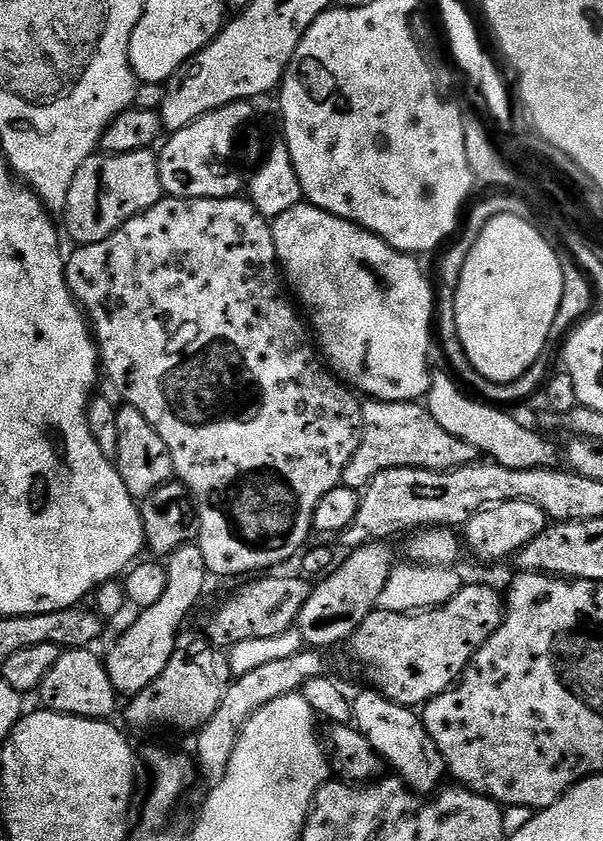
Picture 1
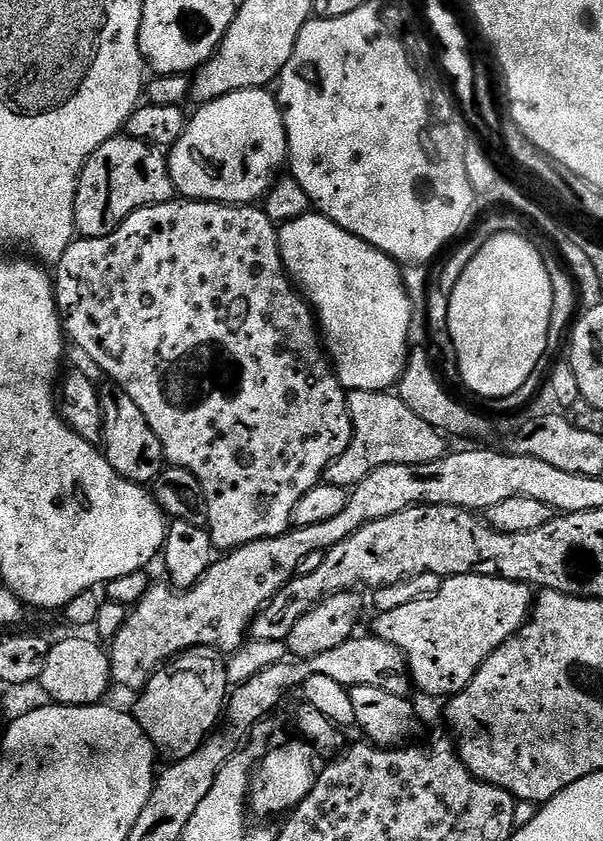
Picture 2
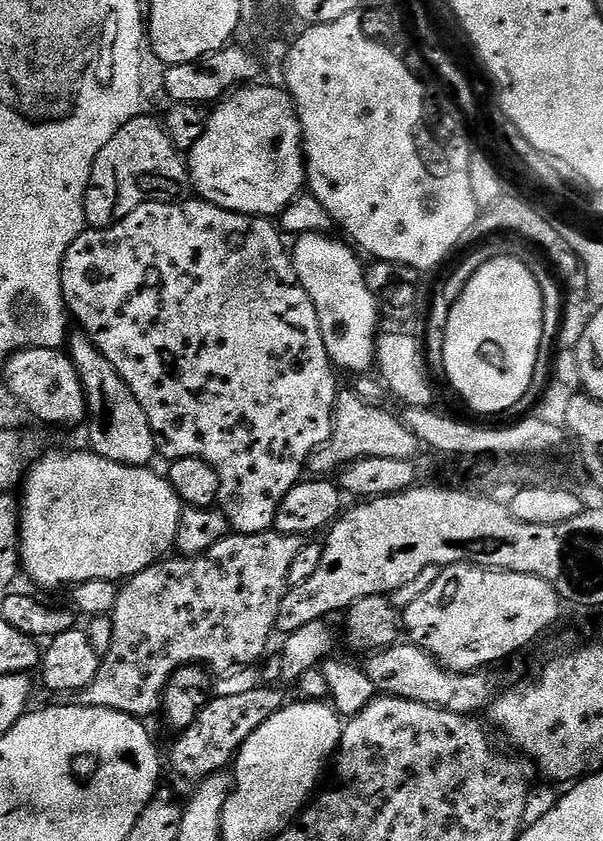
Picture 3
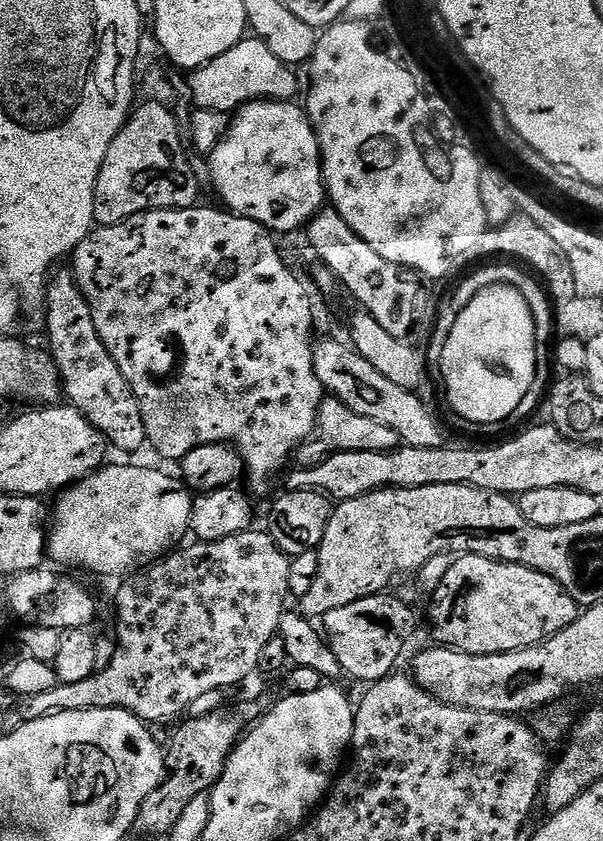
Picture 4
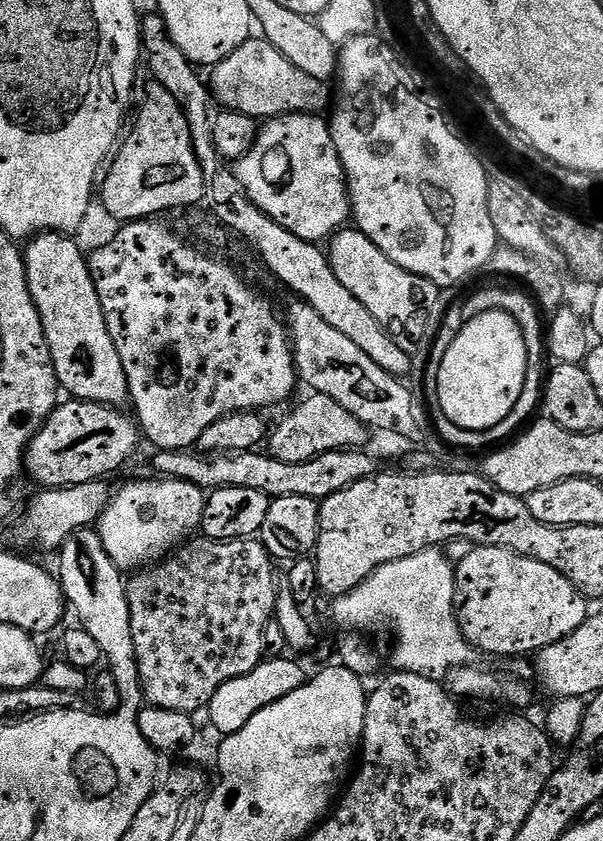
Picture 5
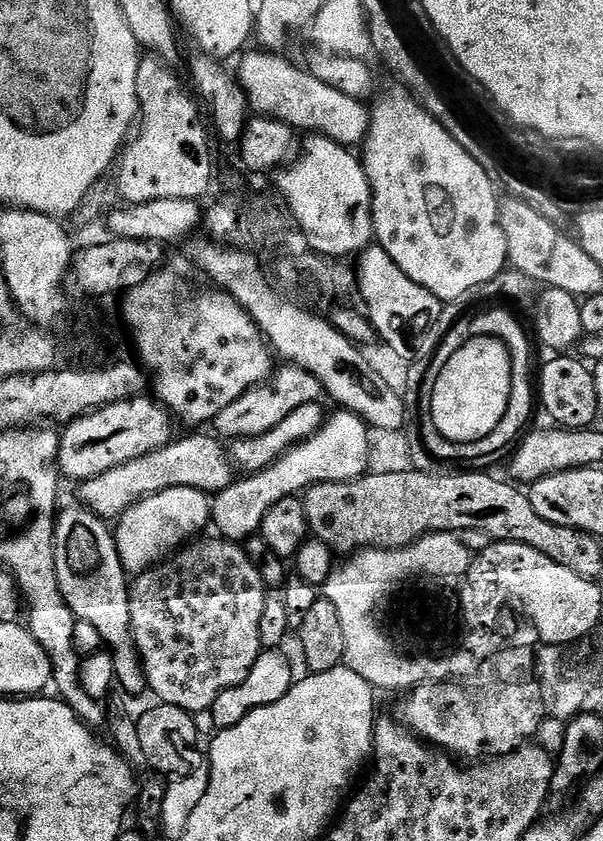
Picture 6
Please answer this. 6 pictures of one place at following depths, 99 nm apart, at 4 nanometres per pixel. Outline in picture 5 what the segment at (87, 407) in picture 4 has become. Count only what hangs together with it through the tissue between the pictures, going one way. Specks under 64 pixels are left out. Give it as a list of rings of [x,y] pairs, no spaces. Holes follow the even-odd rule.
[[[41,232],[27,241],[28,248],[26,244],[23,253],[30,294],[42,318],[46,342],[50,346],[50,358],[54,362],[54,370],[61,389],[69,397],[77,400],[124,406],[130,400],[124,363],[118,354],[118,346],[114,346],[114,338],[110,338],[110,330],[106,326],[106,314],[102,314],[102,302],[98,302],[98,290],[88,269],[86,252],[83,252],[72,239],[73,237],[68,234]]]

